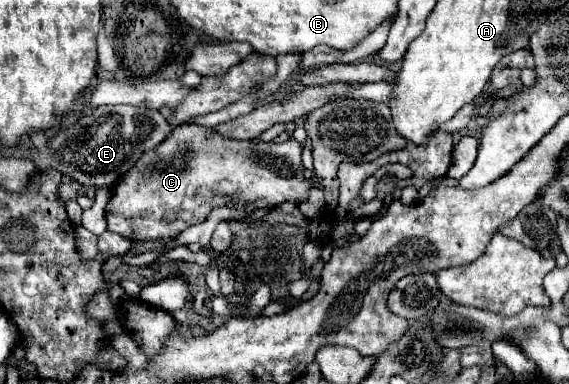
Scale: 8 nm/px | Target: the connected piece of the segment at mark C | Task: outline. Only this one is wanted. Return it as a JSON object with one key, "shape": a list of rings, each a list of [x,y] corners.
{"shape":[[[182,125],[178,127],[162,145],[158,145],[152,151],[146,151],[140,161],[116,183],[114,197],[106,205],[106,221],[108,231],[122,233],[130,241],[144,241],[154,239],[157,241],[169,241],[184,231],[184,227],[190,227],[194,223],[200,223],[206,219],[206,215],[214,207],[236,207],[236,209],[260,209],[260,207],[272,207],[280,205],[284,201],[304,201],[308,183],[302,175],[302,145],[298,145],[294,139],[288,139],[286,143],[252,143],[252,141],[228,141],[224,137],[218,137],[206,127],[198,125]]]}

